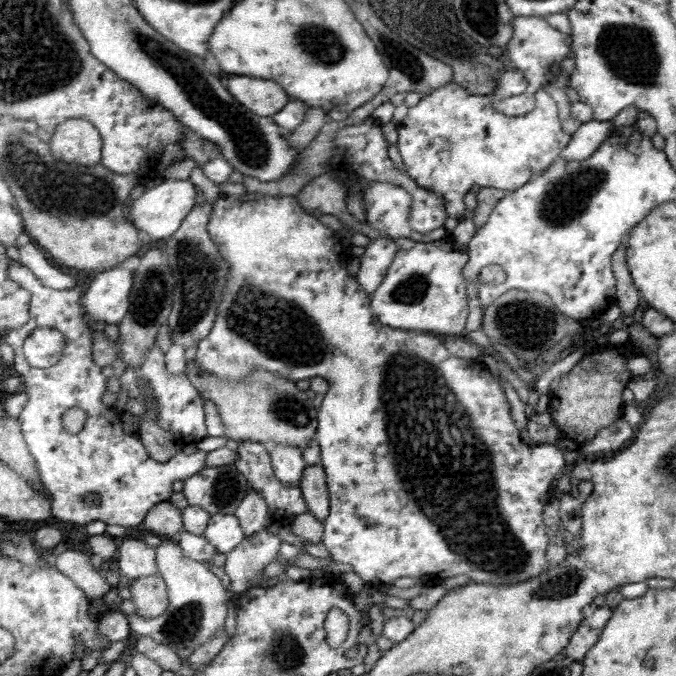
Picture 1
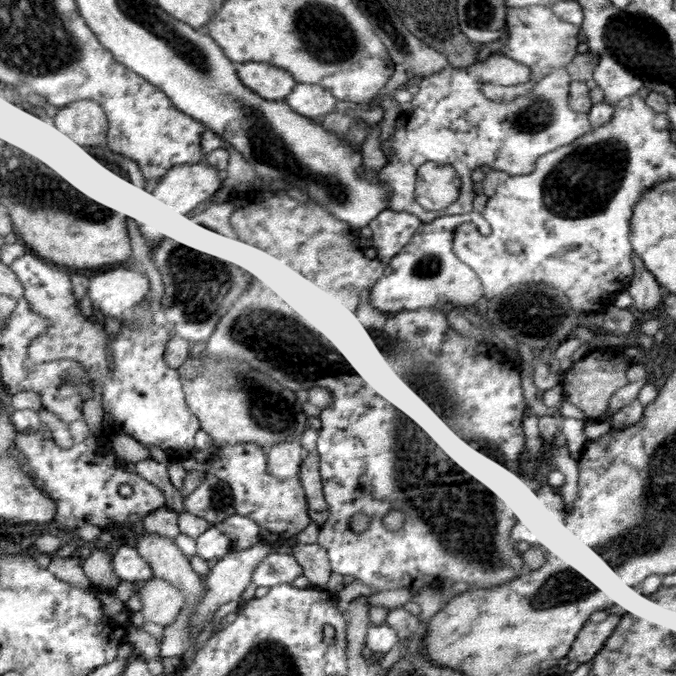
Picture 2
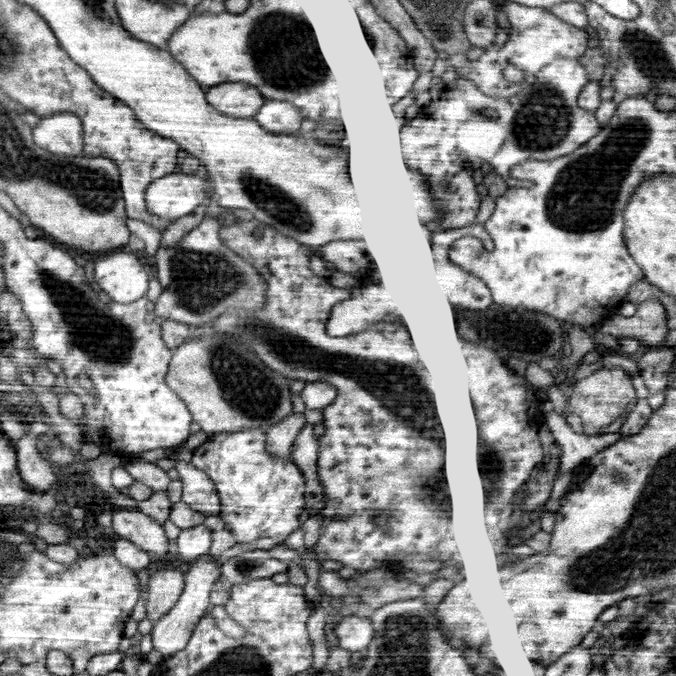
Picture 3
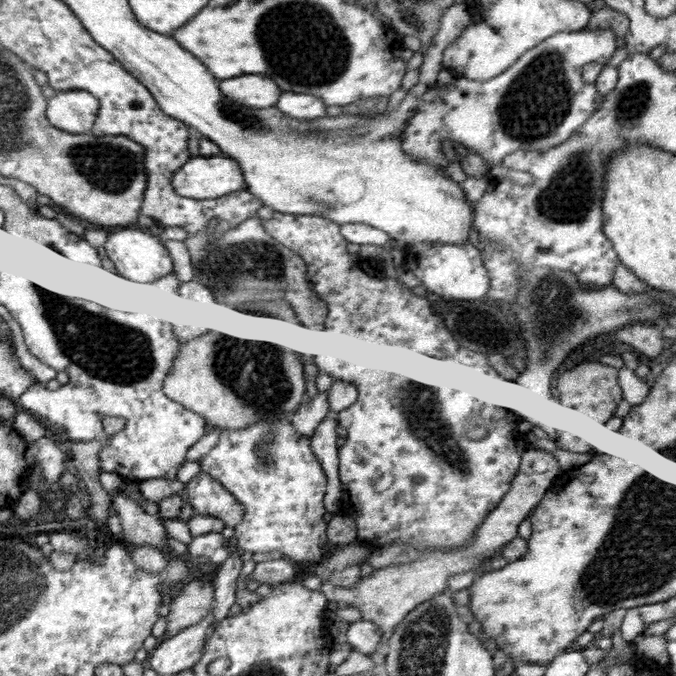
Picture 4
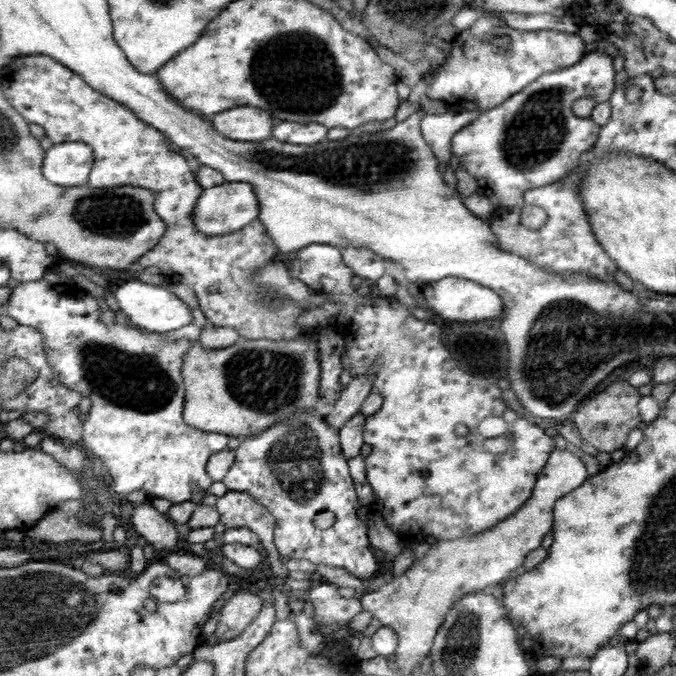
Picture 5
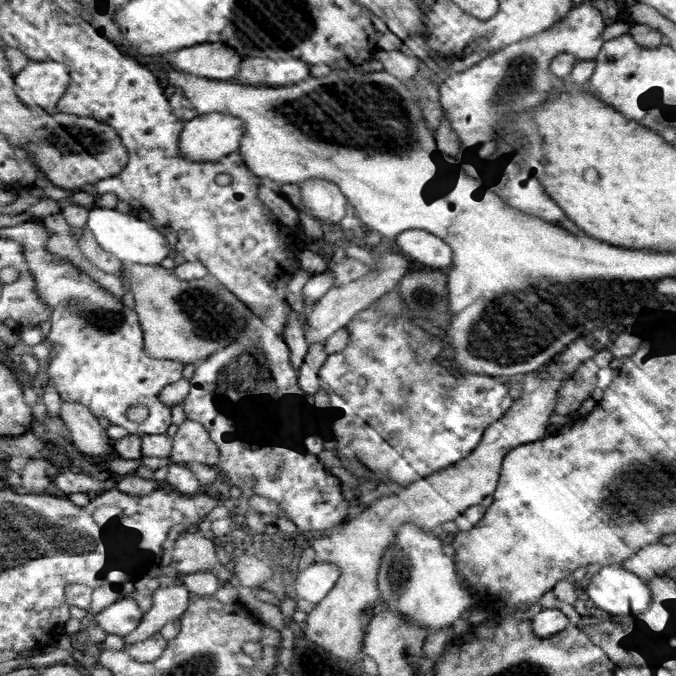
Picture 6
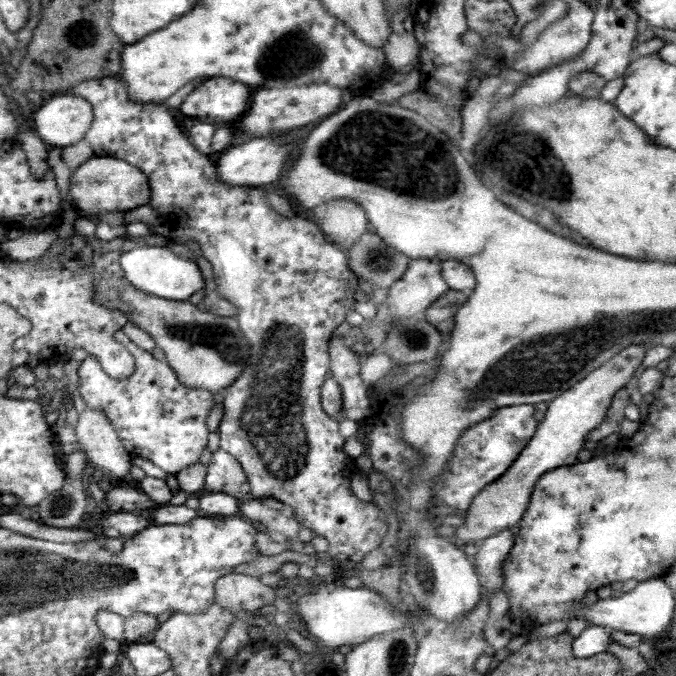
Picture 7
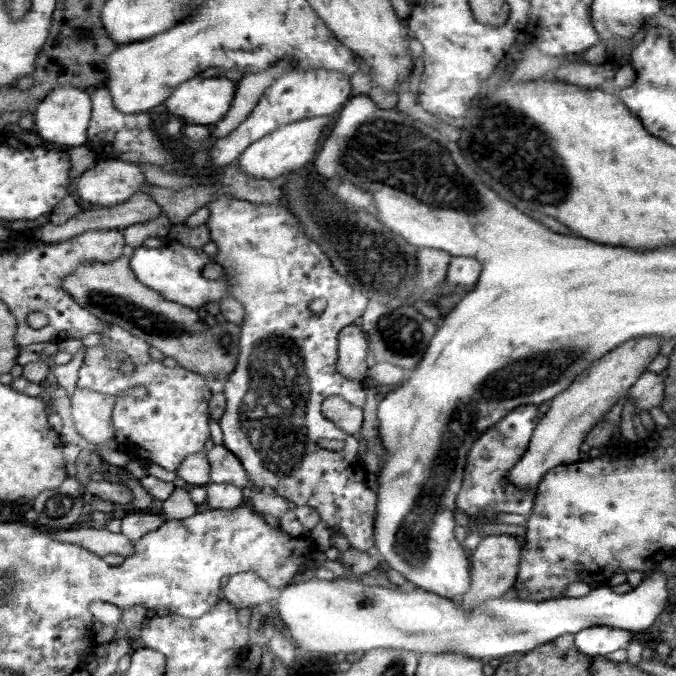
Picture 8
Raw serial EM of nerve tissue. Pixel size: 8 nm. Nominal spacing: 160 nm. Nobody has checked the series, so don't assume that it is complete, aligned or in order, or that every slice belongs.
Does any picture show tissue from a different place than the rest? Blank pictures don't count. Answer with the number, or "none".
none

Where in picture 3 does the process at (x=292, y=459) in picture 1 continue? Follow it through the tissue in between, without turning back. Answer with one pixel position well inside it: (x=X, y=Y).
(x=280, y=436)

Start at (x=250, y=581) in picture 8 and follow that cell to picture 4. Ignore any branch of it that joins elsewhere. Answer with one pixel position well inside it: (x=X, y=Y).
(x=187, y=608)

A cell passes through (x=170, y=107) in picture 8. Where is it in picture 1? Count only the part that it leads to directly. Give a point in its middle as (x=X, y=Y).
(x=264, y=99)

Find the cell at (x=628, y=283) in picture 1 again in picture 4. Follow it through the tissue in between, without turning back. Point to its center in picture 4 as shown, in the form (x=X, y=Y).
(x=644, y=337)

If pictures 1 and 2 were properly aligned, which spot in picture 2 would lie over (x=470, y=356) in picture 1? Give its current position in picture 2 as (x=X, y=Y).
(x=482, y=340)

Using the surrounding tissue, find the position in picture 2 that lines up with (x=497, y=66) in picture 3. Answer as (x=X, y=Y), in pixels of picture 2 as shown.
(x=486, y=65)

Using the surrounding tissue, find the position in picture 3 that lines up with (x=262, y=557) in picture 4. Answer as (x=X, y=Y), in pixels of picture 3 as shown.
(x=242, y=548)

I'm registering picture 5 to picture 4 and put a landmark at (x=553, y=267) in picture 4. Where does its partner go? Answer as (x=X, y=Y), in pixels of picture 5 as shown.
(x=562, y=287)

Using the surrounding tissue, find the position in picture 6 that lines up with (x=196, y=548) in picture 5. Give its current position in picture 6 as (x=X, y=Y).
(x=141, y=479)

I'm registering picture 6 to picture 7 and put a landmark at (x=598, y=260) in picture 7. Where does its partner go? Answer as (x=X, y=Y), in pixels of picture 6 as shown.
(x=573, y=234)

